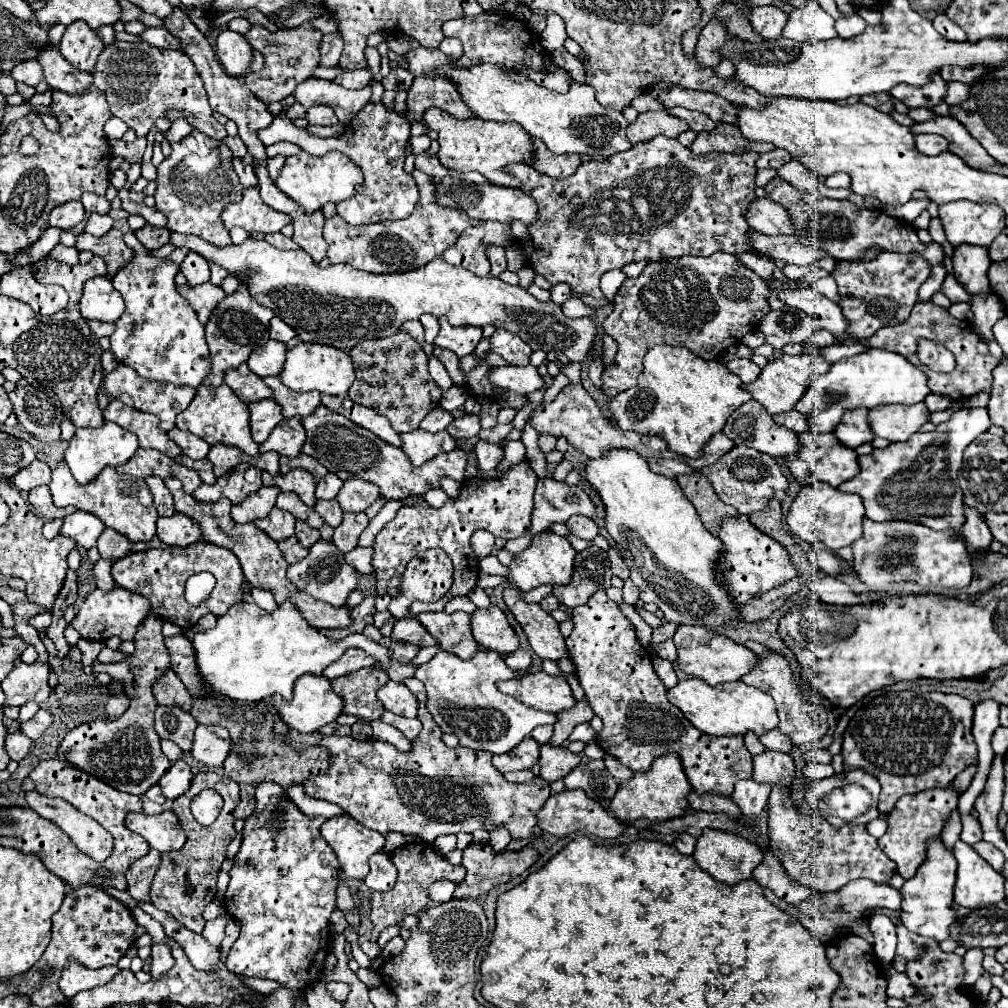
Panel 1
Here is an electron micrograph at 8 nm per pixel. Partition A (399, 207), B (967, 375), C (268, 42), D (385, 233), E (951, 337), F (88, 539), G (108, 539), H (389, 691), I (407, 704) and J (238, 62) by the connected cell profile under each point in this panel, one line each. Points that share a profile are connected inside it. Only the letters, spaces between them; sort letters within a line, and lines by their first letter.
A
B E
C
D
F
G
H I
J

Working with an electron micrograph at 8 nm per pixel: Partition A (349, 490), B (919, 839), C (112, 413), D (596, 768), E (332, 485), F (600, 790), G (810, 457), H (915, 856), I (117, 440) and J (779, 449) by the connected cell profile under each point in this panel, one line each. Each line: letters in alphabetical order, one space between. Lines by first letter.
A
B H
C
D F
E
G
I
J

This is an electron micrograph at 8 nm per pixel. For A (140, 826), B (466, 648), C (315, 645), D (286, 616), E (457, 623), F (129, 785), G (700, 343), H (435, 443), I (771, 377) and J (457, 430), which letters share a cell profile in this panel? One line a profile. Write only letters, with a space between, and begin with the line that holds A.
A
B E
C D
F
G
H
I
J

